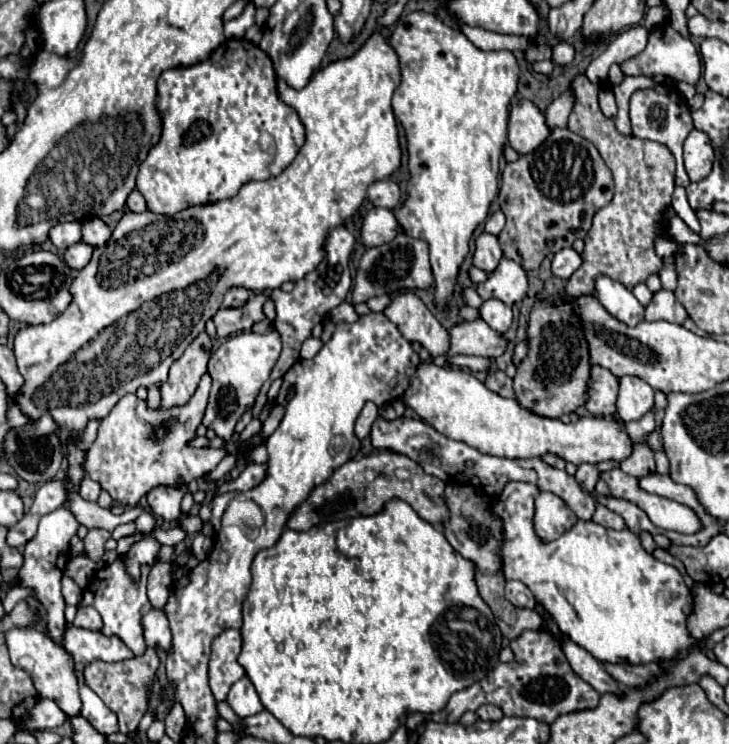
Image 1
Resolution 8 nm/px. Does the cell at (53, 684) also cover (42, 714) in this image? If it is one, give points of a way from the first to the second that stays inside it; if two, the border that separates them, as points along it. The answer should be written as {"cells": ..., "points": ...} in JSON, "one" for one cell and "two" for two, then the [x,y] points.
{"cells":"two","points":[[40,698],[52,699],[61,708],[61,711],[64,711],[66,714],[68,714],[70,718]]}

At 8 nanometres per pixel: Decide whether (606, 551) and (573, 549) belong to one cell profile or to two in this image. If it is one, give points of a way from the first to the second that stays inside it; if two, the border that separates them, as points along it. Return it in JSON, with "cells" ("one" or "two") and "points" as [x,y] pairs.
{"cells":"one","points":[[590,558]]}

